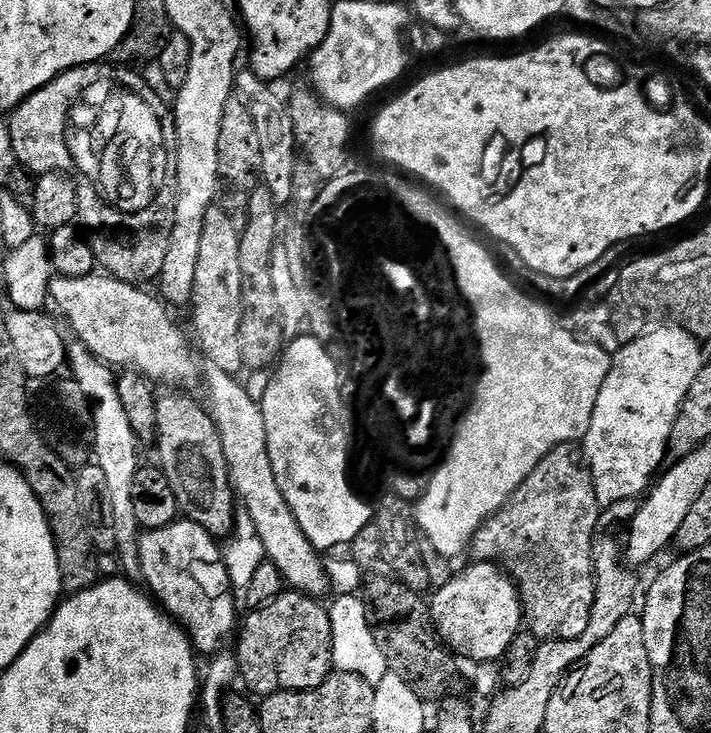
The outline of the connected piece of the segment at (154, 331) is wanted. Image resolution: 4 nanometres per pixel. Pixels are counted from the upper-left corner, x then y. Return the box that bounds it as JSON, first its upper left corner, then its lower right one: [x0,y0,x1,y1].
[50,274,202,386]

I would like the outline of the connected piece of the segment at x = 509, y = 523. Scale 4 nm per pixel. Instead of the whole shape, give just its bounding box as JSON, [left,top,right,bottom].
[470,444,602,641]

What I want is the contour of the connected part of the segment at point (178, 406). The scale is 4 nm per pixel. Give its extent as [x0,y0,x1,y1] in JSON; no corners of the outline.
[154,390,238,538]

